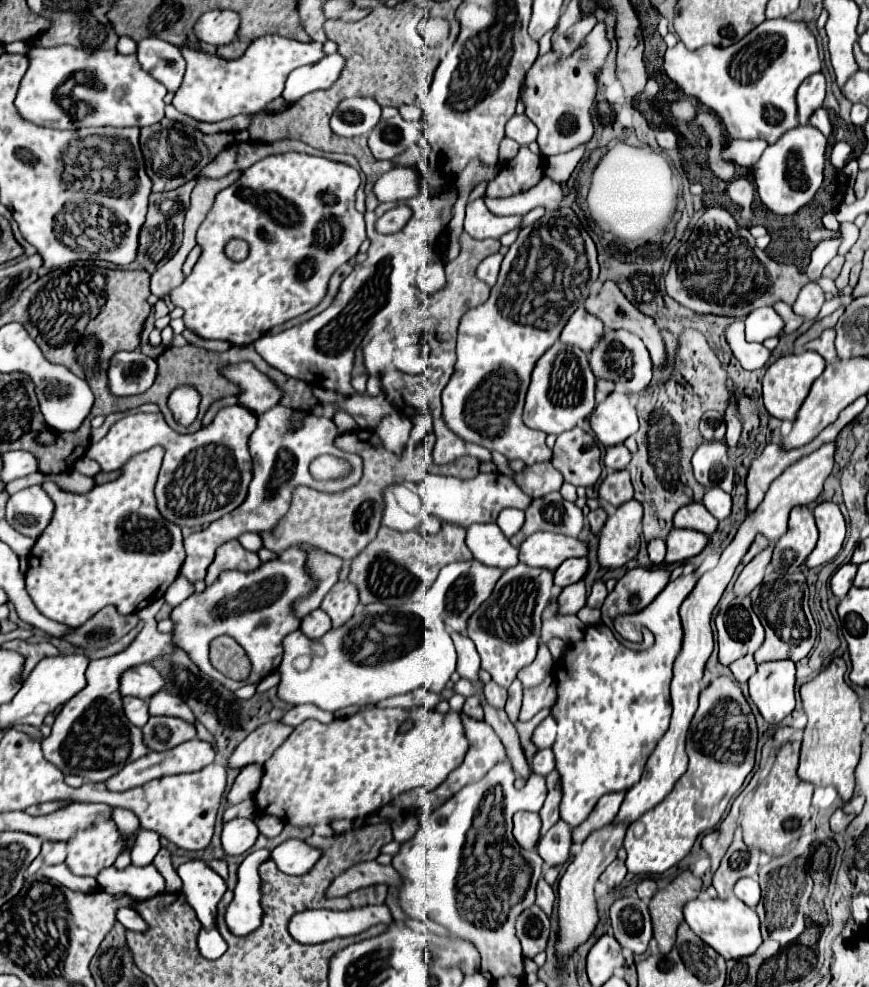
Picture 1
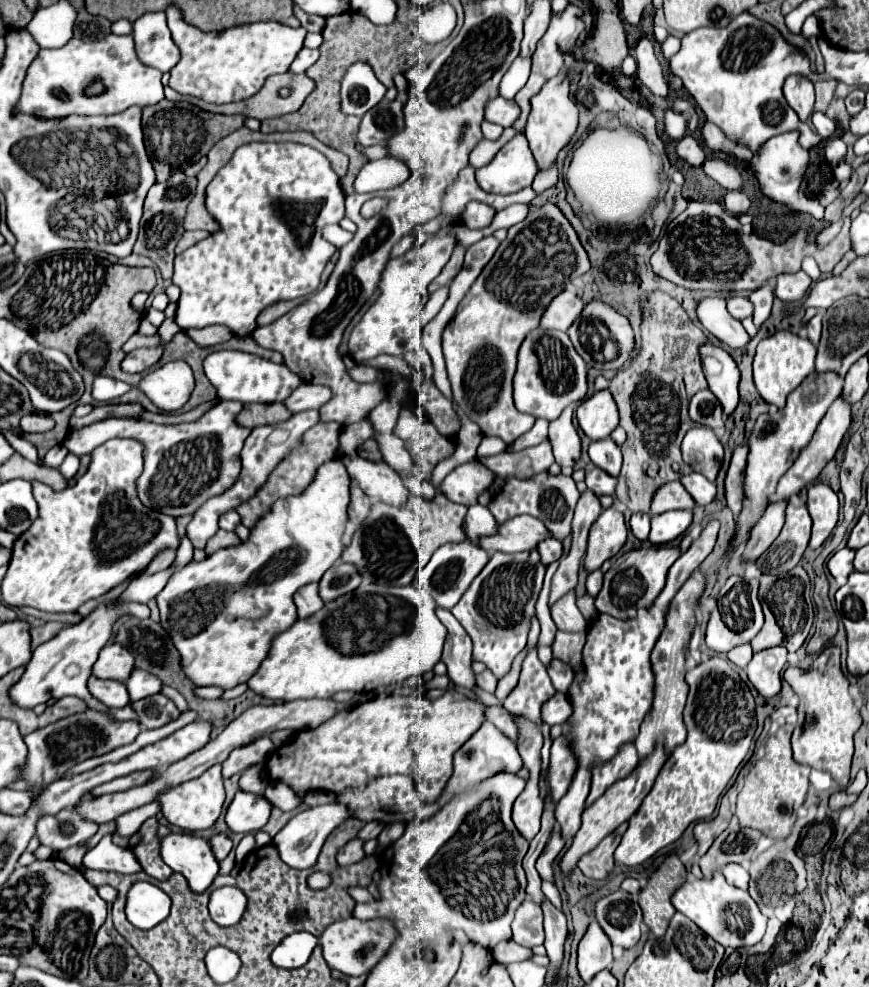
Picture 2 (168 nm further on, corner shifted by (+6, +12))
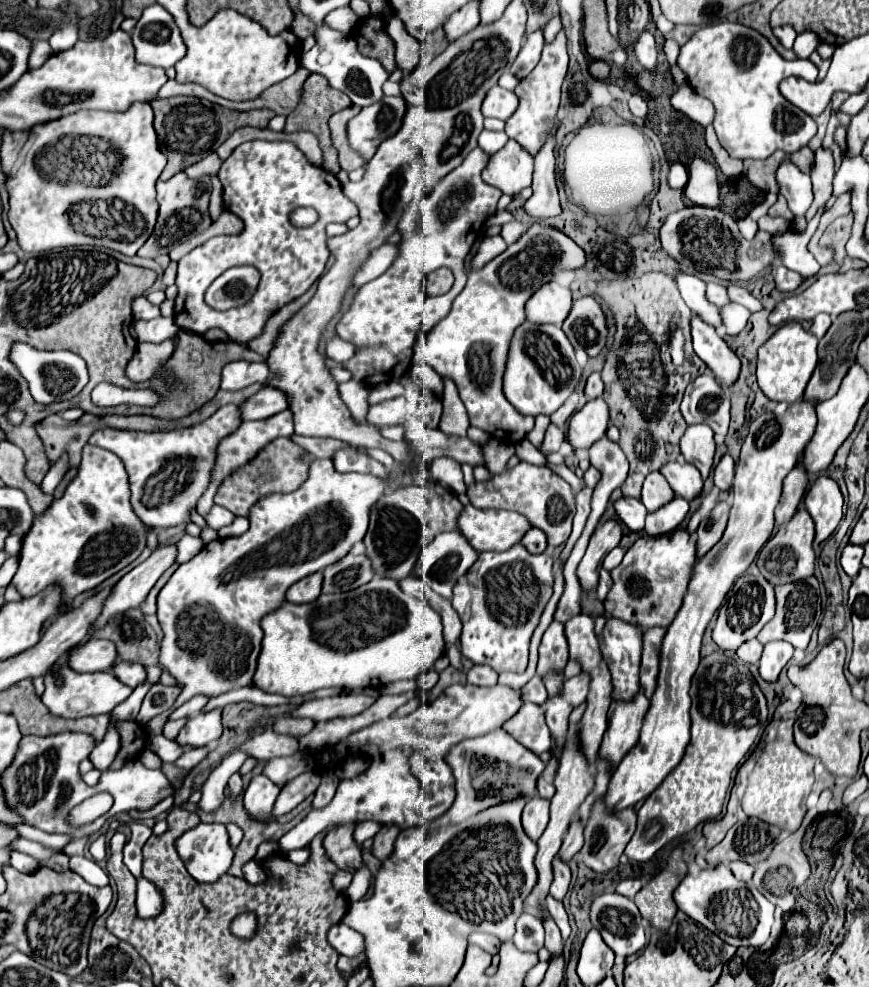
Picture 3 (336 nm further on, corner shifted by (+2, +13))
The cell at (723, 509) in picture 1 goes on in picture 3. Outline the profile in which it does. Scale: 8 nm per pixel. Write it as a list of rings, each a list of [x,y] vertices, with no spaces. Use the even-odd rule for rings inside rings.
[[[669,461],[659,469],[659,473],[663,473],[671,489],[687,501],[695,499],[703,489],[703,479],[699,477],[699,471],[687,461]]]

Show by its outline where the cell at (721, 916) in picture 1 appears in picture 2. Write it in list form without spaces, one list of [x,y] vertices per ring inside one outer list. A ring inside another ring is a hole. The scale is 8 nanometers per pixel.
[[[721,872],[719,874],[713,874],[711,880],[707,880],[707,878],[703,878],[703,880],[687,880],[673,894],[671,900],[673,900],[673,906],[679,912],[683,912],[707,936],[711,936],[715,942],[719,942],[725,948],[753,946],[765,934],[767,918],[759,912],[755,900],[749,896],[749,892],[731,886]]]

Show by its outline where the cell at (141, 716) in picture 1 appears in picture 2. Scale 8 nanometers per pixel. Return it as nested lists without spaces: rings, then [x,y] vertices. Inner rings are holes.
[[[95,676],[89,678],[87,682],[89,686],[89,692],[99,700],[103,702],[105,706],[109,708],[123,708],[131,702],[129,694],[127,694],[127,688],[123,682],[117,682],[117,680],[99,680]]]

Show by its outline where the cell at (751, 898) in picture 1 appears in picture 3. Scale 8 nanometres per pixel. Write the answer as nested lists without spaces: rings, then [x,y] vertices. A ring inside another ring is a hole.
[[[731,861],[731,863],[729,863],[729,867],[731,867],[731,871],[735,873],[735,877],[739,877],[741,881],[751,881],[753,871],[755,871],[755,867],[753,867],[753,865],[743,863],[743,861]]]

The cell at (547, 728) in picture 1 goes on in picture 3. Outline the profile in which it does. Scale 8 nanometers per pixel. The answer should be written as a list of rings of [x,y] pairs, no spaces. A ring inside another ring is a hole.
[[[583,671],[577,677],[565,681],[565,693],[567,693],[567,699],[571,701],[573,707],[577,707],[585,701],[585,697],[589,693],[589,683],[591,683],[591,677]]]

